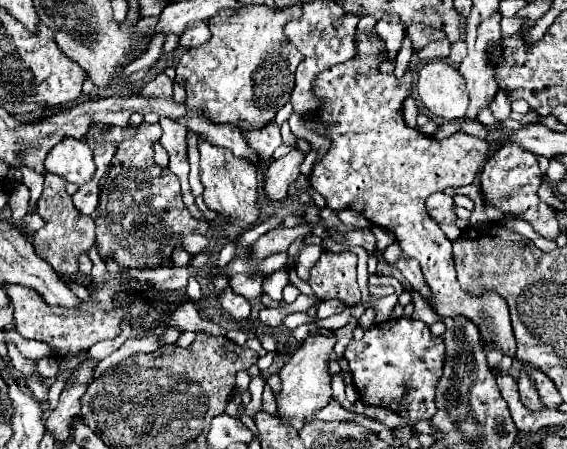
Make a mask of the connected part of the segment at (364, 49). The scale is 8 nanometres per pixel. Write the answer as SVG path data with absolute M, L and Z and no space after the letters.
M359 30L355 40L357 58L325 70L317 76L313 86L315 96L323 98L323 110L315 120L307 120L305 126L313 128L329 124L323 134L329 136L333 144L323 160L315 164L309 176L311 184L335 212L349 208L355 200L365 200L365 218L387 228L399 240L401 252L419 260L431 290L429 304L433 310L445 318L463 316L475 322L485 350L499 348L501 354L515 360L515 336L505 298L493 290L471 296L459 286L451 240L425 210L427 196L443 192L449 186L457 188L473 184L489 156L491 144L465 132L437 140L411 130L403 120L403 102L411 96L411 72L397 80L395 76L377 70L377 64L387 60L387 54L385 42L381 42L375 32Z

